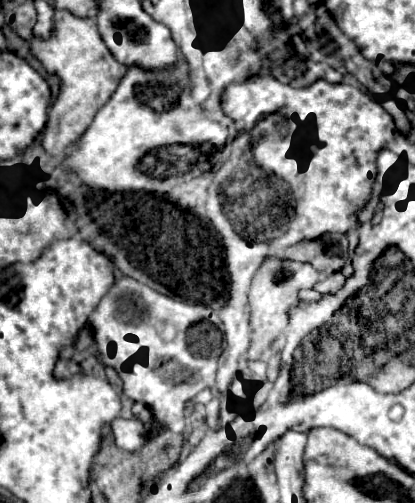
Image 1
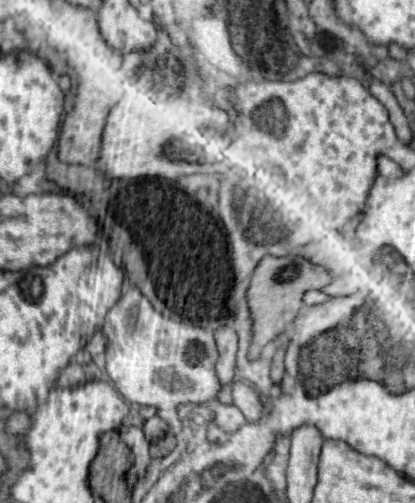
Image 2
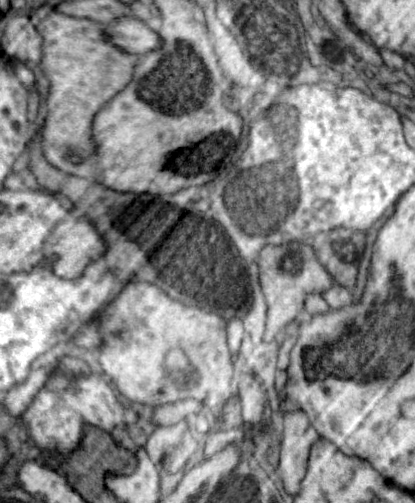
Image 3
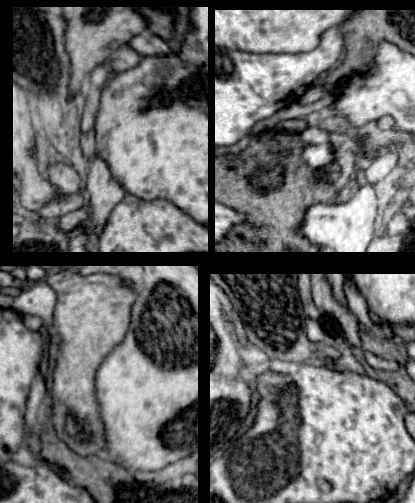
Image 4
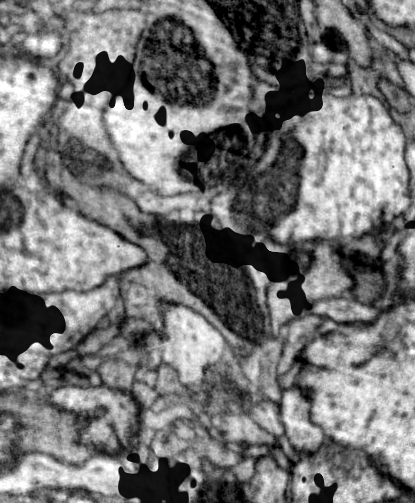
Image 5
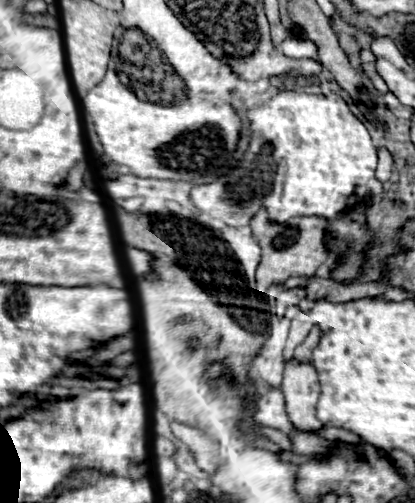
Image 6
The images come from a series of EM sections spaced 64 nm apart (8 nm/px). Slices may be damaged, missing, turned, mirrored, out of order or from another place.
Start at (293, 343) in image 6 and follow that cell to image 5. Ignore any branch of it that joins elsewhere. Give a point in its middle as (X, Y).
(302, 332)

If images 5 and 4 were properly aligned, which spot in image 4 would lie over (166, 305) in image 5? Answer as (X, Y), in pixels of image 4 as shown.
(395, 58)

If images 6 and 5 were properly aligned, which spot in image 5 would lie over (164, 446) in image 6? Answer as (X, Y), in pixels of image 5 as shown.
(175, 429)

